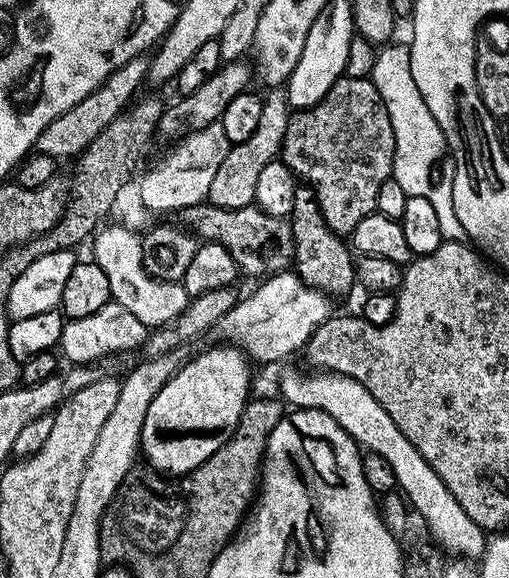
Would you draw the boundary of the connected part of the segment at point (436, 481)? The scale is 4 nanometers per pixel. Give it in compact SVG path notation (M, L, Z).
M317 370L312 375L299 375L296 371L288 371L280 379L280 391L285 404L305 411L321 411L334 421L348 436L353 439L365 452L382 457L390 469L394 469L396 486L402 492L403 497L411 506L416 506L422 522L428 526L428 531L433 540L449 556L463 557L473 561L479 560L484 553L486 532L484 528L474 525L470 517L466 517L466 509L454 501L454 495L446 489L446 485L434 469L420 453L406 441L402 429L394 425L390 413L378 405L378 401L358 381L354 381L345 375L336 375L333 371Z

